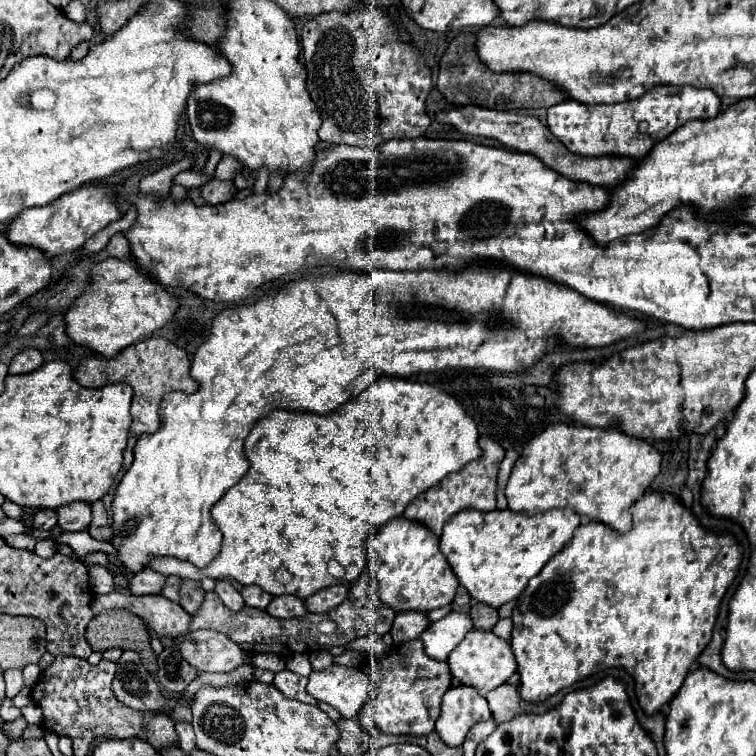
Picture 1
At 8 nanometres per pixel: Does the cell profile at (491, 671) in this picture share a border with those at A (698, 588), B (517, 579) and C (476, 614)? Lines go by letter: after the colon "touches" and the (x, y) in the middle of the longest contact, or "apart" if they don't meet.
A: touches (513, 655)
B: apart
C: touches (482, 630)

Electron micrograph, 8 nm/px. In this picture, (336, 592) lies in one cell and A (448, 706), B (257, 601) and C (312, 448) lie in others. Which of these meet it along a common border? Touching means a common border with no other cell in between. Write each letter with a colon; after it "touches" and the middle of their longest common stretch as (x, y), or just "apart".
A: apart
B: apart
C: touches (321, 589)

